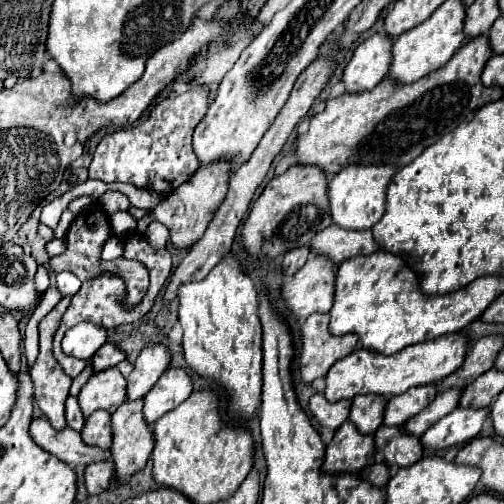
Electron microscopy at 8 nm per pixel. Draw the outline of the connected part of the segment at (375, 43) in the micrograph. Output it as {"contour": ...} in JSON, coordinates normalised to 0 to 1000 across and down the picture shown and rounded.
{"contour":[[[740,65],[716,89],[708,89],[692,129],[685,133],[681,161],[692,185],[736,181],[772,141],[780,73],[764,65]]]}

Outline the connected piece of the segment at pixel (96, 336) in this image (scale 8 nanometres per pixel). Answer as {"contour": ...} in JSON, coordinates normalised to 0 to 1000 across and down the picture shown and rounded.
{"contour":[[[157,641],[129,661],[125,696],[129,696],[129,704],[173,716],[188,704],[188,696],[208,677],[212,677],[212,653],[192,649],[188,641]]]}

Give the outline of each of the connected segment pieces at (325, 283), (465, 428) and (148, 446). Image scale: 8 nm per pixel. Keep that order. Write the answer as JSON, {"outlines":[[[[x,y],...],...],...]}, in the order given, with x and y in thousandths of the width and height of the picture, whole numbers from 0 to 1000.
{"outlines":[[[[617,506],[601,534],[593,534],[562,569],[562,593],[589,629],[617,621],[653,621],[661,609],[661,562],[669,526],[653,522],[645,506]]],[[[907,808],[871,839],[863,839],[851,855],[835,863],[835,875],[847,891],[883,891],[911,879],[931,879],[954,855],[958,839],[970,827],[970,808],[931,812]]],[[[284,792],[248,796],[224,819],[220,911],[228,915],[232,954],[244,958],[256,942],[284,931],[304,887],[308,867],[284,827]]]]}

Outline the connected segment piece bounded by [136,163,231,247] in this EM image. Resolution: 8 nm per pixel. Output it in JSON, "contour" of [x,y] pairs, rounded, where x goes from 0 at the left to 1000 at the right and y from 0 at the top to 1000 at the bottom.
{"contour":[[[415,323],[415,331],[399,331],[371,363],[351,371],[335,391],[327,391],[298,427],[274,437],[270,458],[286,464],[292,448],[304,435],[327,442],[339,458],[339,482],[347,490],[379,490],[387,478],[395,478],[423,435],[423,423],[442,403],[450,375],[454,375],[454,351],[458,351],[458,323]]]}

